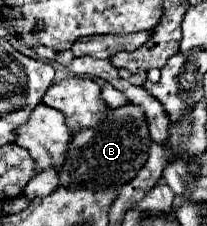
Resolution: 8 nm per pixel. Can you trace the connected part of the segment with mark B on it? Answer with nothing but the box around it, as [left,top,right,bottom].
[59,102,153,190]

